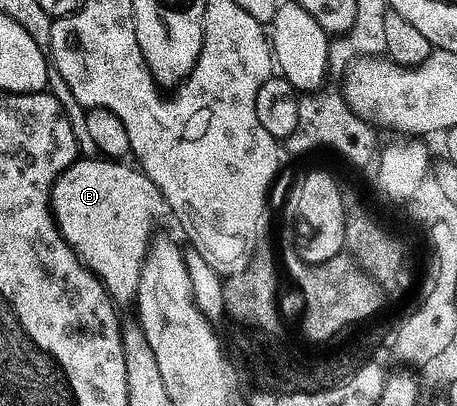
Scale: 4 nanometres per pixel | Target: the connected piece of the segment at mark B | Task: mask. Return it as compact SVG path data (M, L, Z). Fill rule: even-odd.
M99 158L99 159L79 159L72 164L64 173L56 180L56 185L52 188L52 214L56 218L56 224L60 228L60 233L64 236L64 240L70 247L76 251L76 255L83 260L87 268L92 269L97 276L107 278L107 276L132 276L139 277L141 270L144 268L144 260L148 257L148 250L152 247L152 241L157 235L156 227L160 224L160 219L164 215L169 215L170 209L168 201L164 199L162 190L153 182L148 175L139 167L131 168L128 162L117 162L115 159Z

